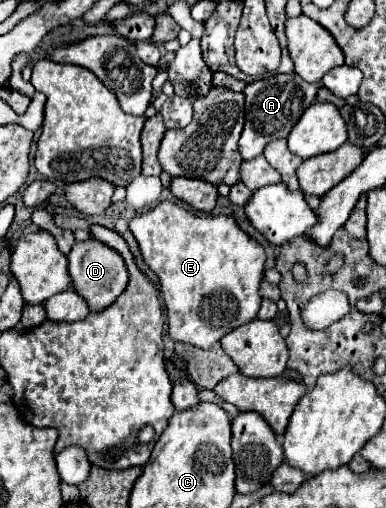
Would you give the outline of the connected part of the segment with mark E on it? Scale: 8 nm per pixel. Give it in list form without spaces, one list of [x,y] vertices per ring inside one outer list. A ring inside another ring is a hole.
[[[159,202],[145,214],[135,216],[129,222],[129,230],[135,234],[145,262],[159,278],[159,290],[169,318],[167,326],[175,342],[211,348],[231,330],[257,318],[261,308],[259,284],[263,280],[265,250],[255,238],[245,234],[231,216],[193,214],[175,202]]]

